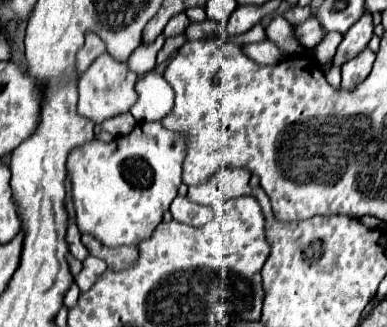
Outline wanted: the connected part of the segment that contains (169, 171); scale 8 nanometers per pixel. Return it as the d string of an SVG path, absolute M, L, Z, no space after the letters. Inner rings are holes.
M138 123L126 137L116 137L110 143L92 139L86 143L86 149L74 149L68 157L68 175L72 179L72 203L80 233L90 233L108 247L138 245L142 239L148 239L176 197L176 189L182 183L184 155L182 137L164 129L160 123Z

